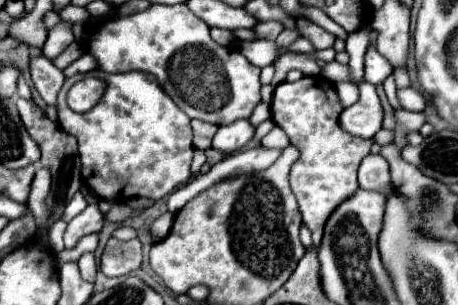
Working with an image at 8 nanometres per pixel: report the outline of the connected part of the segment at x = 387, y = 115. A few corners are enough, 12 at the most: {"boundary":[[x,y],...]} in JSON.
{"boundary":[[383,85],[377,87],[384,109],[383,128],[394,128],[394,109]]}

